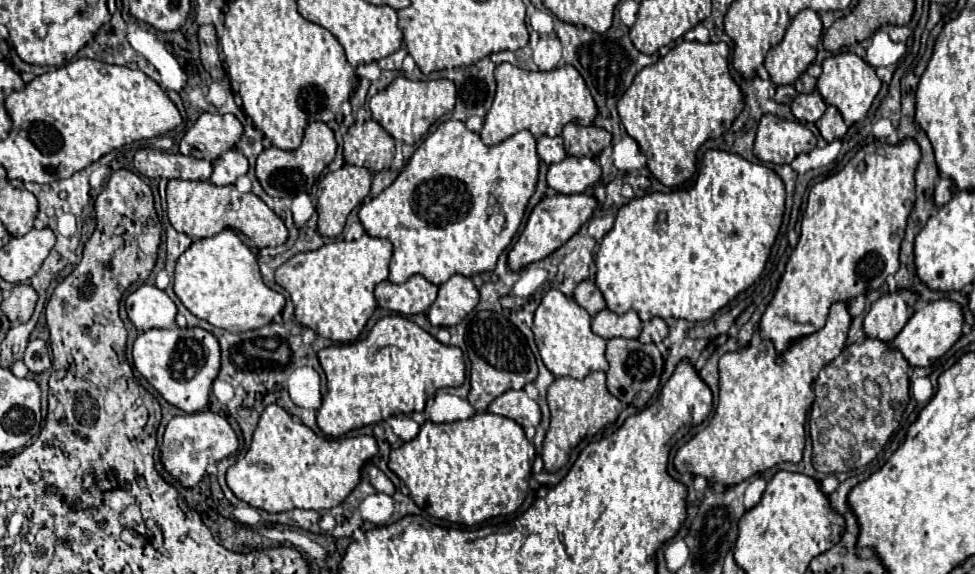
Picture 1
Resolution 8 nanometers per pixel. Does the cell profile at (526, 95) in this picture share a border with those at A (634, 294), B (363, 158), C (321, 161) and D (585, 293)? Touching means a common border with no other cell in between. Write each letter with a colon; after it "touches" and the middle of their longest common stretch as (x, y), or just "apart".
A: apart
B: apart
C: apart
D: apart

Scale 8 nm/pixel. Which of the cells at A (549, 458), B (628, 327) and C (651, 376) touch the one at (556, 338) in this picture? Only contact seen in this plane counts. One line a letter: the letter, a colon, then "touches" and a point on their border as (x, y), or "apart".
A: touches (583, 377)
B: touches (596, 333)
C: touches (605, 357)

